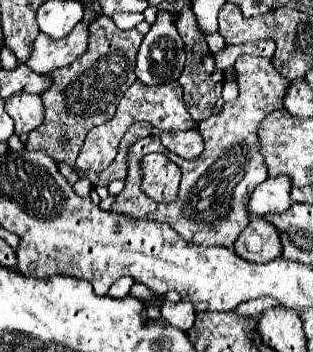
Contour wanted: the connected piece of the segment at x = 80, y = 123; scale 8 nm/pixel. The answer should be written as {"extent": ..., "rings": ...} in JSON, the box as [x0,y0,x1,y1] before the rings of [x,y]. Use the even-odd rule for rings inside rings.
{"extent":[26,17,142,167],"rings":[[[98,17],[88,27],[88,31],[90,37],[86,53],[80,55],[72,65],[50,73],[52,85],[44,93],[40,93],[44,103],[44,121],[28,135],[26,141],[28,151],[44,151],[56,163],[66,163],[68,167],[74,167],[84,135],[92,127],[102,125],[104,121],[110,121],[114,117],[118,99],[136,81],[134,59],[142,43],[142,35],[136,29],[122,31],[114,25],[112,19],[106,17]],[[58,137],[68,137],[70,143],[58,145]]]}

